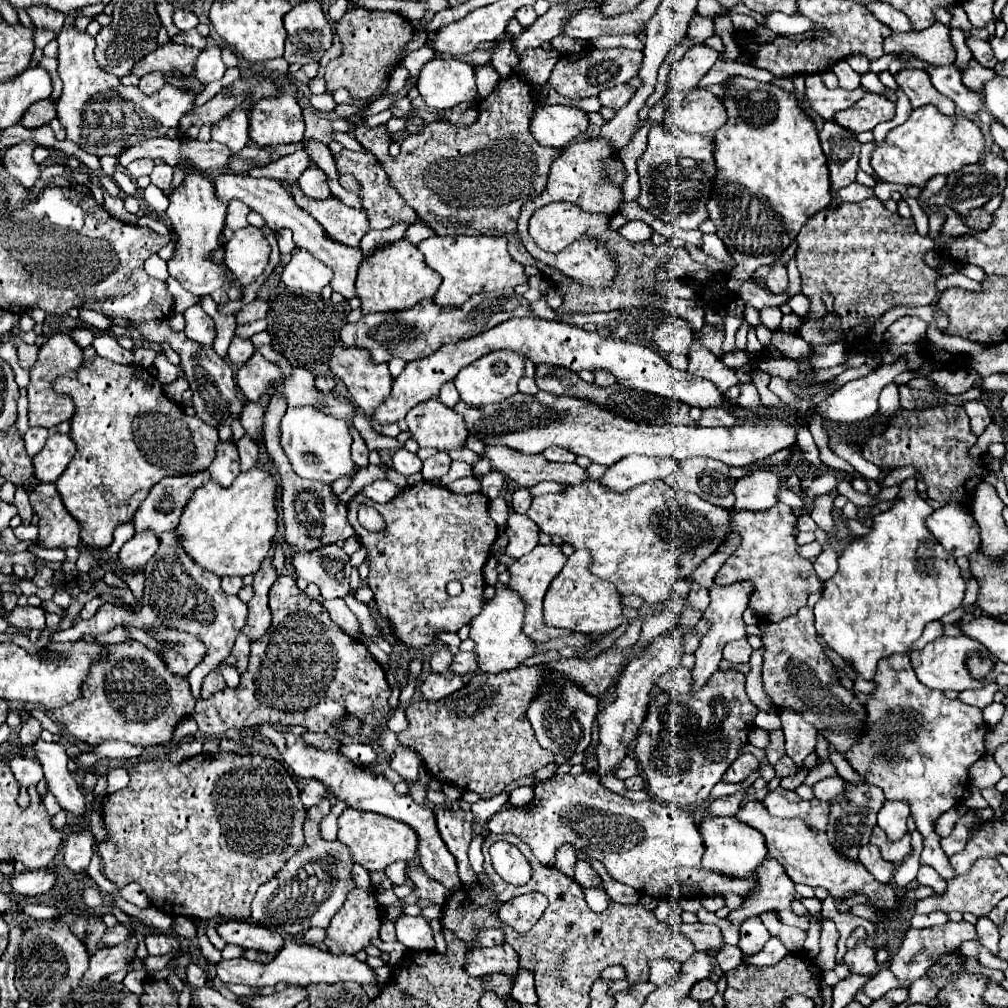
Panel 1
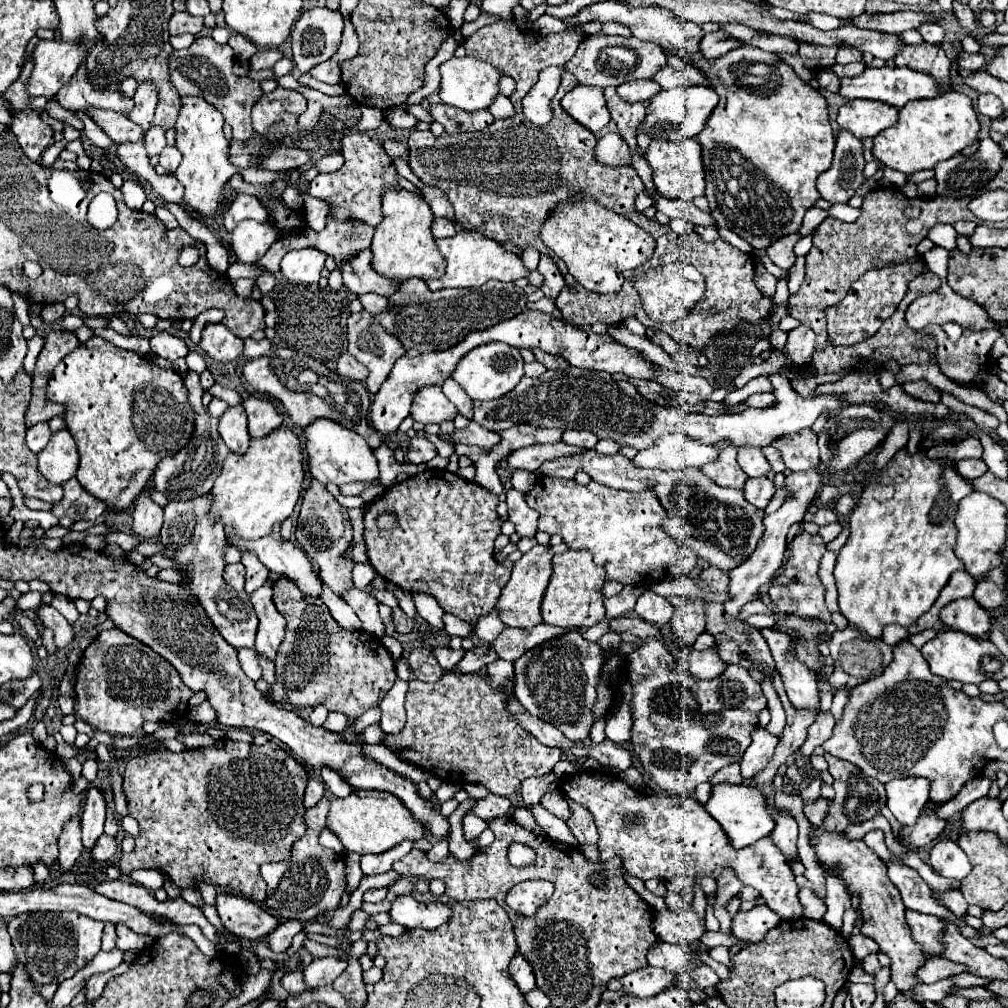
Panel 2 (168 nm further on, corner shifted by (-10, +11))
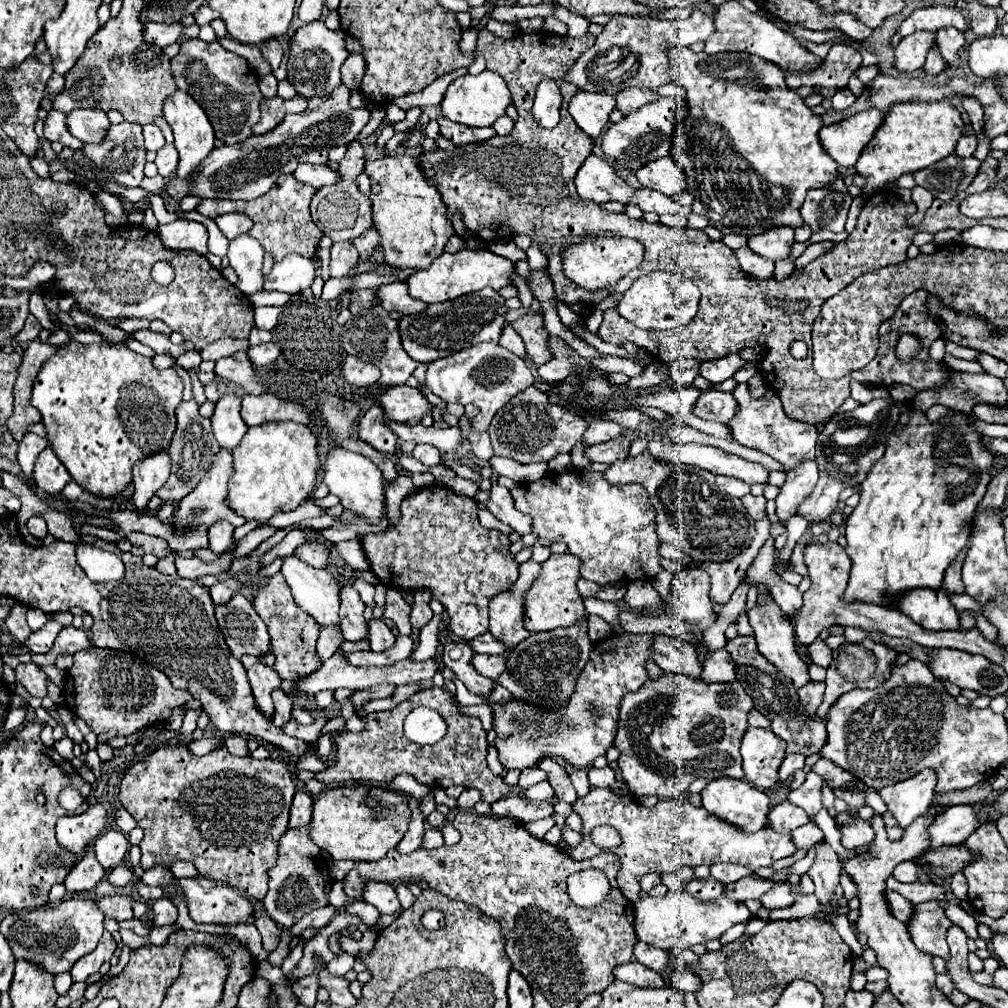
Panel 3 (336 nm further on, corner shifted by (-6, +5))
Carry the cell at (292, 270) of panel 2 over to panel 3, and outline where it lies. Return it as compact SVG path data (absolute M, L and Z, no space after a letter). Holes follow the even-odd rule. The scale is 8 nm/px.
M290 253L282 261L274 263L272 271L264 277L264 289L298 293L300 289L310 287L312 279L314 279L312 259L300 257L298 253Z

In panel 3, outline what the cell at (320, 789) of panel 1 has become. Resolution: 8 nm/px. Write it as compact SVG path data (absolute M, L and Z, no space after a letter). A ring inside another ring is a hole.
M298 791L292 799L292 805L290 805L288 827L290 829L304 827L310 823L310 819L312 819L312 797L306 791Z

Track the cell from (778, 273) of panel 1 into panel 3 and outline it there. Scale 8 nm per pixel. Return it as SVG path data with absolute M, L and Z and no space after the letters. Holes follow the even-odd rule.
M772 227L760 235L748 237L748 247L770 261L788 259L792 243L794 243L792 227Z

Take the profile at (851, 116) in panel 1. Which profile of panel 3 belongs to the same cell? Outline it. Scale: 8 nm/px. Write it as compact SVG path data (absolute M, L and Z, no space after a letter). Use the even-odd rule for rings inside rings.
M878 109L862 111L850 119L844 119L840 123L832 123L828 127L822 127L818 137L824 147L824 151L844 169L852 169L862 153L862 149L868 145L868 141L874 137L874 129L882 123L882 113Z

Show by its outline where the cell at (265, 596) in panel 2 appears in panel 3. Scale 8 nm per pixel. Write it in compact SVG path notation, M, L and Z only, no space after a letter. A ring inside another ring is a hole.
M256 663L254 667L248 669L248 681L252 687L254 703L258 711L272 719L274 715L274 703L272 703L272 691L280 689L280 677L274 671L274 667L266 667L264 663Z

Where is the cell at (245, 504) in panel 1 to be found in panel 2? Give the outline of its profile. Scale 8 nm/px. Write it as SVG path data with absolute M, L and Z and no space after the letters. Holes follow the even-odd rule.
M278 427L264 439L250 439L246 455L228 455L222 473L212 487L212 503L208 515L224 523L224 533L230 545L240 553L254 553L262 565L274 573L290 577L304 595L320 597L318 575L304 551L282 537L268 537L274 527L280 527L294 511L302 491L304 455L298 437L284 427Z

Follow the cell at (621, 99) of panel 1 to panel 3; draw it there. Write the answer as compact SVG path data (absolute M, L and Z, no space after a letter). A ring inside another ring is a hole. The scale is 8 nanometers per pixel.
M624 89L616 95L616 109L620 109L622 115L630 115L656 99L658 95L650 89Z

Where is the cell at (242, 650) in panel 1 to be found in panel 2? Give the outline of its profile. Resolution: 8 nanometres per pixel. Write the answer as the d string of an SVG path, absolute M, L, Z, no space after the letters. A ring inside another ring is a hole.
M256 653L256 659L258 659L260 667L262 667L262 679L264 679L268 685L272 685L272 683L274 683L274 663L268 661L268 657L258 655L258 653Z

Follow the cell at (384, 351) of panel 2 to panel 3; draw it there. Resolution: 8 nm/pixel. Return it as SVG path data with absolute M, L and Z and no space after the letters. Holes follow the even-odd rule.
M352 289L350 291L350 319L344 325L342 333L342 345L346 353L356 355L364 361L372 361L380 371L380 385L404 385L408 377L414 373L418 367L416 361L408 357L400 343L400 333L398 333L398 321L390 317L386 309L382 309L380 297L376 297L376 289Z

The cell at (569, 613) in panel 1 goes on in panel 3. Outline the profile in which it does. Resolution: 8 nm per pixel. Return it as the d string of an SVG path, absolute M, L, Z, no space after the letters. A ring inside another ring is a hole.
M570 553L552 555L548 561L542 563L540 575L524 595L524 627L530 633L572 625L572 621L580 621L580 617L586 615L582 597L576 589L576 579L580 575L578 569L580 569L580 559Z

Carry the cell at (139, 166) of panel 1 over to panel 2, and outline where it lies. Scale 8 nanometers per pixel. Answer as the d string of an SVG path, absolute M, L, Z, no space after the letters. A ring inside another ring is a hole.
M150 127L144 139L144 147L148 151L148 157L160 155L162 149L166 147L166 139L164 139L164 131L160 127Z

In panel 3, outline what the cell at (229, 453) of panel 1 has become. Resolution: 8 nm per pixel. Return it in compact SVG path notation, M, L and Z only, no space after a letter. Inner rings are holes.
M226 393L220 397L214 415L210 417L212 433L216 441L220 443L220 447L230 451L240 443L240 439L248 431L248 425L240 417L240 403L242 403L240 395Z

